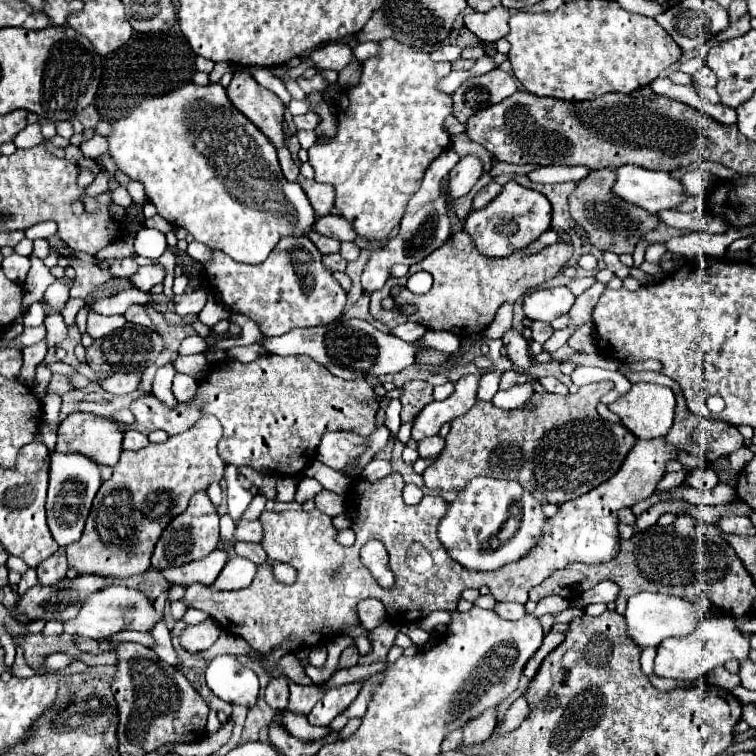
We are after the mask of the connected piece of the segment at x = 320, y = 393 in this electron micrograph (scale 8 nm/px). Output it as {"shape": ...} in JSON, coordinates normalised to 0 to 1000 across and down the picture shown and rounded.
{"shape":[[[349,470],[333,480],[299,478],[299,480],[278,483],[275,496],[262,507],[262,517],[257,528],[246,533],[235,533],[230,541],[220,538],[204,522],[183,525],[172,536],[172,541],[177,546],[177,565],[164,562],[164,567],[183,567],[190,575],[206,567],[217,567],[222,575],[235,575],[251,567],[265,549],[280,546],[288,552],[288,557],[296,565],[296,575],[288,586],[288,602],[299,615],[312,615],[312,618],[328,615],[339,623],[360,620],[368,628],[392,628],[407,615],[410,602],[415,610],[418,591],[431,570],[455,567],[476,575],[489,575],[497,567],[500,525],[495,520],[495,512],[484,501],[463,501],[463,504],[447,501],[444,496],[437,496],[431,485],[415,480],[415,475],[407,475],[405,470],[384,470],[384,472]]]}

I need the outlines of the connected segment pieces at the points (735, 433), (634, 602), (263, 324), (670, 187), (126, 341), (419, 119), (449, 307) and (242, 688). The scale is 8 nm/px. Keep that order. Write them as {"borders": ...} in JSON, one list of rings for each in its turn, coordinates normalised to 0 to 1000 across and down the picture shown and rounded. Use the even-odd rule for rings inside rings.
{"borders":[[[[902,520],[894,522],[894,552],[892,552],[892,562],[884,570],[881,581],[886,581],[886,586],[892,586],[892,591],[902,591],[902,597],[907,597],[907,599],[915,599],[915,602],[923,602],[931,607],[942,607],[942,610],[950,604],[966,602],[984,589],[984,578],[979,575],[979,570],[974,565],[955,560],[955,557],[934,557],[934,554],[915,549],[910,544]]],[[[852,782],[852,784],[841,784],[831,792],[825,816],[831,821],[831,840],[852,858],[852,856],[870,856],[884,843],[910,840],[913,835],[918,835],[926,811],[918,803],[918,798],[913,798],[907,792]]],[[[378,313],[347,351],[320,351],[294,332],[270,351],[278,380],[312,414],[336,422],[352,446],[376,443],[392,433],[415,433],[444,425],[458,403],[458,388],[426,351],[426,335],[407,313]]],[[[825,218],[815,224],[817,237],[812,255],[836,271],[844,271],[860,282],[897,274],[913,261],[899,237],[892,237],[886,226],[860,226],[852,221]]],[[[167,427],[161,435],[153,435],[151,440],[135,448],[127,448],[122,459],[114,462],[114,480],[124,491],[138,491],[138,493],[153,493],[153,491],[185,491],[188,493],[193,485],[204,483],[214,462],[217,462],[217,451],[209,440],[188,430]]],[[[508,52],[503,54],[503,75],[492,75],[492,78],[484,78],[481,86],[479,86],[479,102],[476,102],[476,110],[471,115],[466,115],[463,120],[458,120],[450,131],[450,142],[447,142],[447,176],[444,181],[437,187],[437,189],[418,189],[407,197],[407,205],[410,205],[410,218],[415,221],[418,226],[418,239],[426,239],[426,242],[439,242],[444,247],[444,276],[452,279],[452,287],[460,290],[468,303],[474,306],[476,313],[487,316],[487,319],[511,319],[516,306],[529,298],[529,290],[537,279],[537,269],[542,266],[542,261],[548,258],[548,253],[553,253],[553,242],[558,242],[558,231],[563,226],[563,221],[585,202],[595,194],[595,179],[587,173],[587,157],[598,149],[598,131],[595,126],[585,126],[579,118],[577,118],[577,107],[585,104],[587,99],[593,99],[598,94],[595,83],[577,83],[566,75],[566,70],[561,67],[553,67],[542,60],[534,60],[534,57],[526,57],[524,52]]],[[[606,306],[585,327],[579,327],[579,332],[558,343],[558,348],[550,348],[548,353],[542,353],[542,361],[566,358],[574,366],[574,377],[566,388],[548,390],[537,382],[540,366],[532,366],[532,369],[519,366],[511,372],[505,382],[492,388],[489,414],[495,422],[500,422],[503,427],[511,427],[513,433],[548,425],[571,438],[595,438],[601,443],[632,443],[653,425],[653,417],[661,403],[683,401],[688,393],[696,390],[698,382],[709,382],[712,377],[735,366],[754,340],[757,340],[757,324],[733,321],[701,340],[690,337],[690,332],[683,332],[667,343],[648,343],[635,337],[635,332],[627,327],[627,319],[616,306]],[[521,380],[529,382],[524,390],[519,388]],[[508,393],[521,393],[521,398],[529,403],[548,401],[553,406],[553,414],[545,419],[534,419],[526,411],[511,411],[503,403]]],[[[310,866],[286,869],[272,885],[272,903],[296,927],[336,935],[341,927],[341,896],[315,877]]]]}

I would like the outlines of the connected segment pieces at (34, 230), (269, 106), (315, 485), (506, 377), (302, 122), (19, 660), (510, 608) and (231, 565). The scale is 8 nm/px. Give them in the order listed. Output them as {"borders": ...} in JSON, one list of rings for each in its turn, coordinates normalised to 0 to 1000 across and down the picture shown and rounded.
{"borders":[[[[63,292],[61,295],[48,295],[48,298],[42,298],[42,300],[37,300],[34,303],[34,313],[37,316],[53,316],[53,313],[66,313],[66,311],[71,311],[74,306],[69,306],[69,303],[74,303],[71,298],[63,298]]],[[[310,94],[310,102],[304,112],[299,115],[302,131],[307,139],[328,155],[354,184],[365,197],[373,197],[378,192],[376,187],[376,136],[368,126],[349,118],[336,107],[336,102],[328,94]]],[[[402,631],[394,642],[394,649],[392,649],[392,663],[394,665],[402,665],[407,660],[415,660],[429,644],[418,636],[418,634],[410,634],[410,631]]],[[[669,491],[661,499],[661,515],[667,517],[667,515],[675,515],[680,509],[690,509],[690,507],[696,507],[701,501],[704,501],[701,496],[693,496],[693,493],[685,493],[685,491]]],[[[407,149],[407,152],[397,152],[397,155],[389,155],[389,165],[392,171],[405,171],[405,173],[415,173],[423,163],[423,155],[418,149]]],[[[29,853],[21,856],[21,874],[19,874],[19,880],[13,882],[13,890],[21,893],[21,896],[40,896],[40,893],[46,892],[46,888],[40,885],[40,882],[34,880],[34,874],[32,874],[32,858],[29,858]]],[[[659,798],[651,808],[659,811],[664,819],[675,819],[675,821],[690,819],[696,813],[693,800],[688,800],[688,798]]],[[[312,734],[299,745],[299,750],[294,753],[294,758],[283,769],[283,774],[278,774],[278,779],[280,782],[323,779],[323,776],[328,776],[333,771],[336,761],[339,761],[339,745]]]]}

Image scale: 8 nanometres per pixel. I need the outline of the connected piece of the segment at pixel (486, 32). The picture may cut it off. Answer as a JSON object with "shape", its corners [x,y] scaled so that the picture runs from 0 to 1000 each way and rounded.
{"shape":[[[659,7],[643,17],[616,17],[614,33],[638,54],[659,54],[672,44],[672,25],[677,15]]]}

